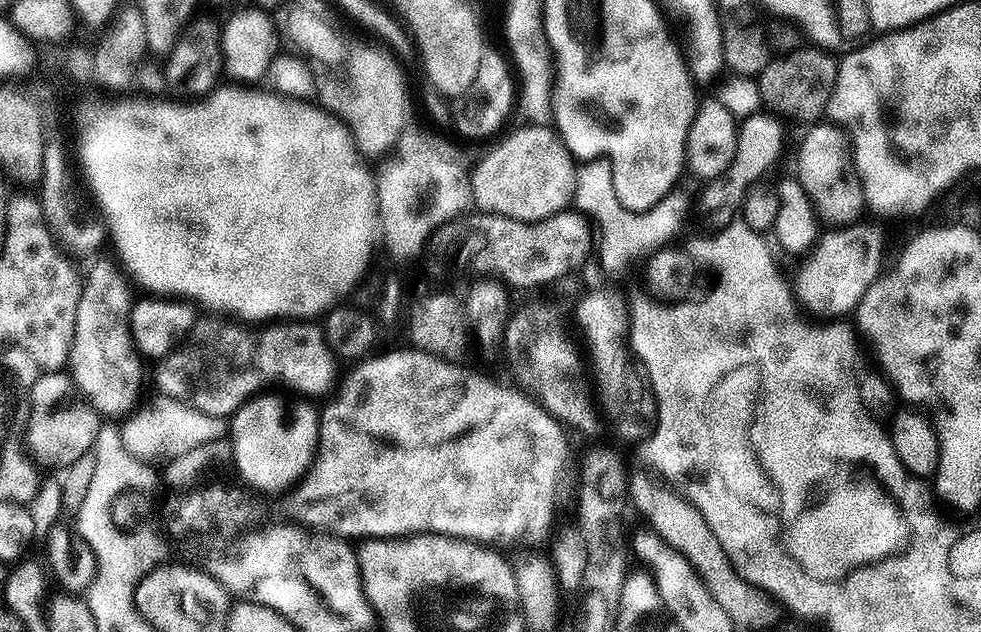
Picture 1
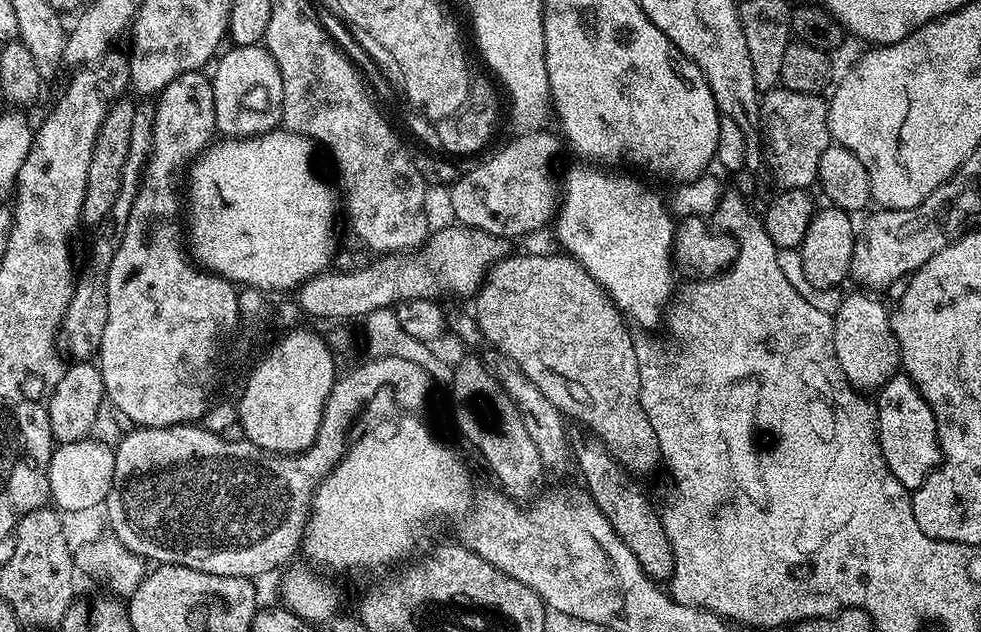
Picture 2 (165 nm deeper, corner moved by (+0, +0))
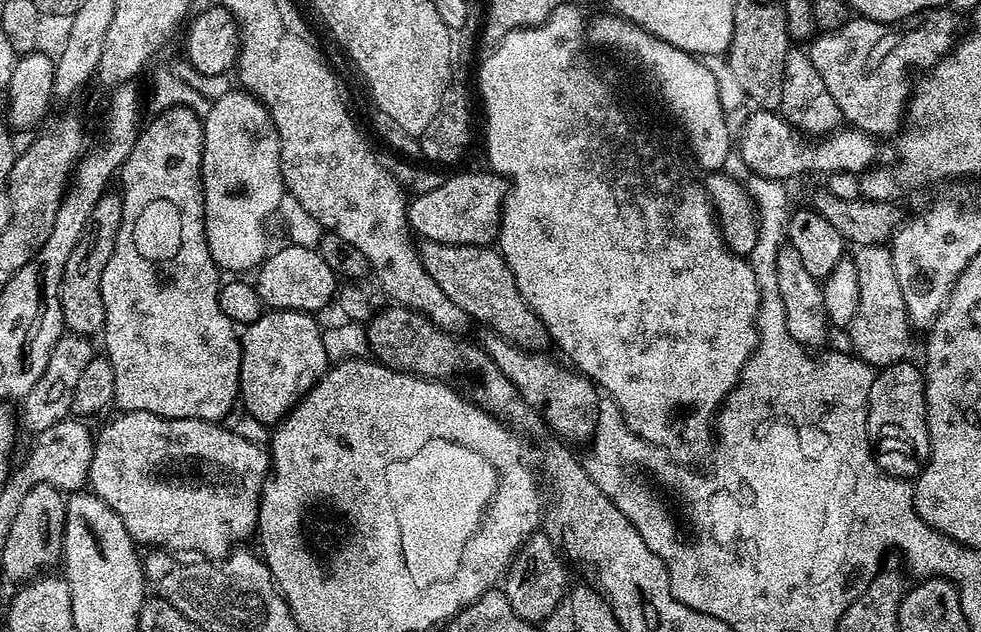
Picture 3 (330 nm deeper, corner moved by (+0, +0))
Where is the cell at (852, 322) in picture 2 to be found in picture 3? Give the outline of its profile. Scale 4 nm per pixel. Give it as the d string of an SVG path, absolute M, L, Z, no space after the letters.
M883 244L862 245L855 249L854 259L858 270L858 310L848 323L846 335L852 343L851 351L859 359L879 370L901 363L908 352L912 336L906 302L898 286L896 271L892 265L891 247Z

